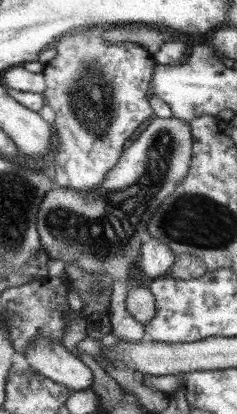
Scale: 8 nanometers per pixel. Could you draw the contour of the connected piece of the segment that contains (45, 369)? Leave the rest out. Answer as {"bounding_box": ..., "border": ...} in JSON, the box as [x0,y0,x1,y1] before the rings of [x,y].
{"bounding_box":[24,338,94,391],"border":[[[38,338],[24,354],[30,367],[42,376],[72,391],[92,390],[94,375],[90,368],[64,345]]]}

